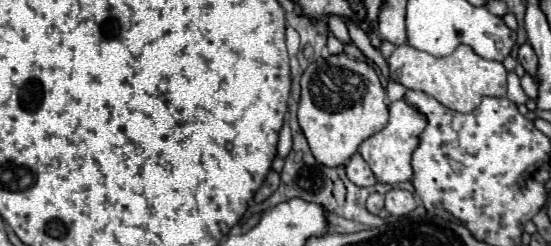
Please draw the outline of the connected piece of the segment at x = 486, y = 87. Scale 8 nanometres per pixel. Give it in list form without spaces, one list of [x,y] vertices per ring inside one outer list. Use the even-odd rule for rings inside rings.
[[[408,44],[398,46],[394,54],[388,60],[390,76],[404,84],[410,90],[422,90],[430,96],[434,96],[440,104],[446,108],[452,108],[456,112],[472,112],[484,96],[496,96],[502,98],[506,96],[506,68],[502,62],[486,60],[478,56],[470,46],[460,44],[450,56],[436,58],[432,54],[420,52]]]

